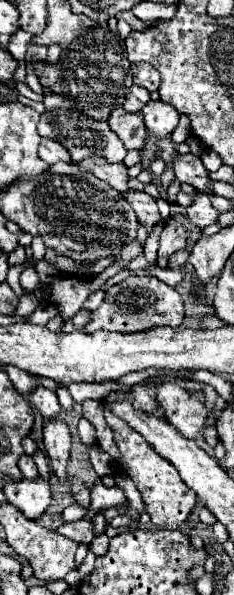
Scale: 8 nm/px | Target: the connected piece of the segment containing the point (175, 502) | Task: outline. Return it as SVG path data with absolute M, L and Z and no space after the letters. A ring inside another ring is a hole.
M104 408L104 416L106 416L108 426L114 432L116 446L120 448L120 458L122 458L120 472L134 480L134 484L136 484L136 488L138 488L138 492L142 496L142 502L146 506L146 512L150 514L150 522L156 528L164 528L164 526L172 526L172 524L182 524L188 518L188 514L192 512L194 504L196 504L194 490L186 488L186 484L182 482L178 470L170 462L160 458L152 450L152 446L138 432L134 432L124 420L118 420L118 416L114 416L108 408Z

